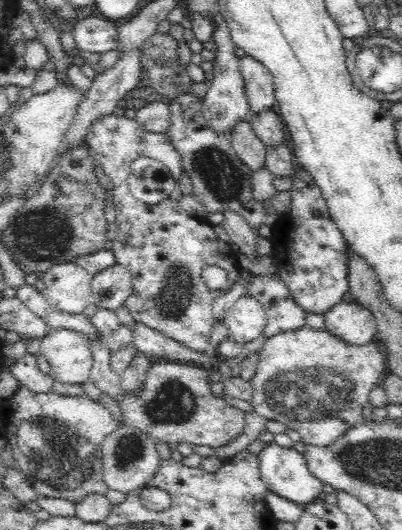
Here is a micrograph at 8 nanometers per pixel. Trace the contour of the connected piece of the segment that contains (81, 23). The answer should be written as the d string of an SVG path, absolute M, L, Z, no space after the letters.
M102 16L78 20L73 28L73 37L78 49L98 55L116 49L118 43L116 26Z

